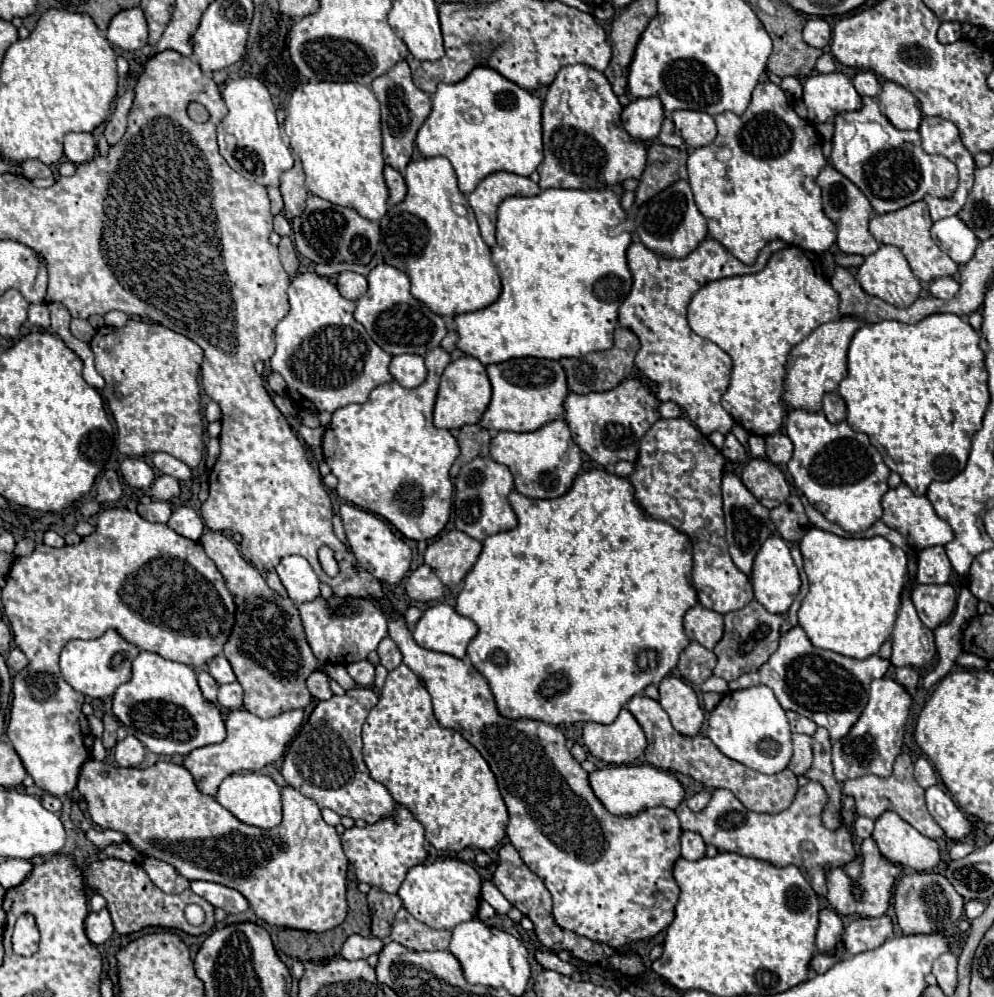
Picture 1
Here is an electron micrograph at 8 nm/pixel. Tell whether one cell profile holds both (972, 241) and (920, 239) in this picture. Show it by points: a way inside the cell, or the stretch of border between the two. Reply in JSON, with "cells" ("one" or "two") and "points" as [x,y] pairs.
{"cells":"two","points":[[933,222],[933,227],[931,228],[933,240],[960,267]]}

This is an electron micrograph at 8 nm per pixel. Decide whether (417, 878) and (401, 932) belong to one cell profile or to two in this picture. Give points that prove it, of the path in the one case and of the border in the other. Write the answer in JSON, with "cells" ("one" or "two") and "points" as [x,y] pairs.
{"cells":"two","points":[[403,908],[410,915],[418,919],[418,921],[422,921],[422,923],[426,923],[426,925],[434,929],[450,930],[452,932]]}

